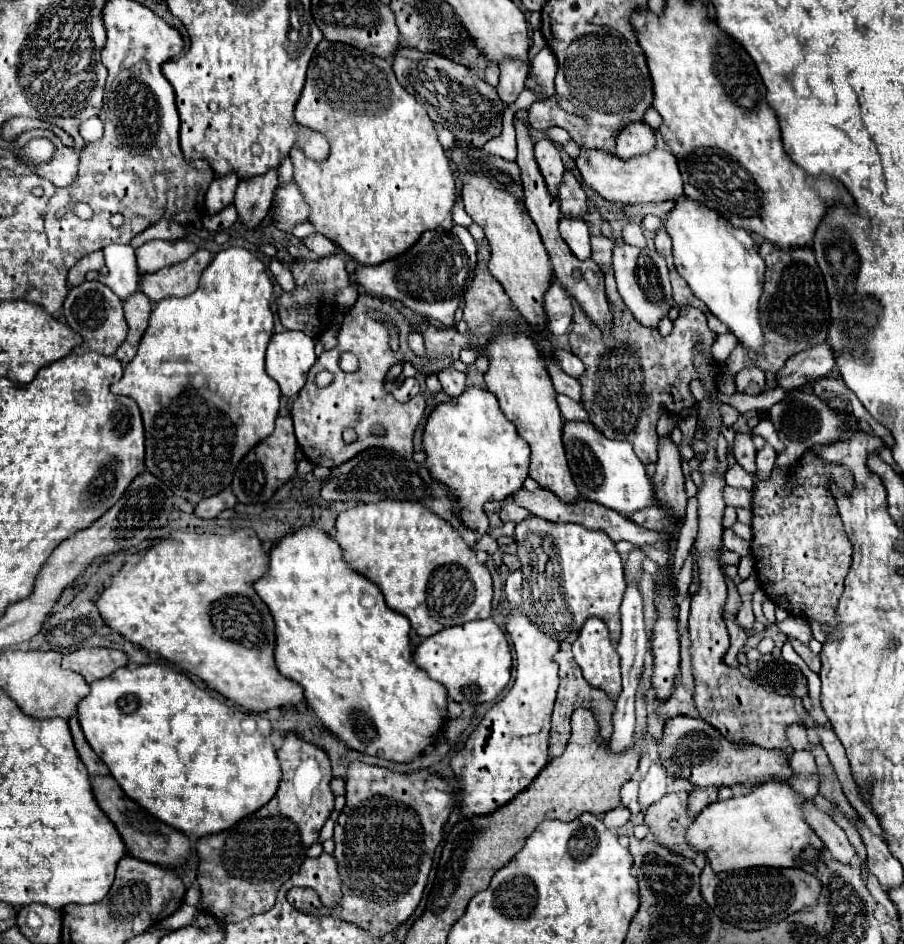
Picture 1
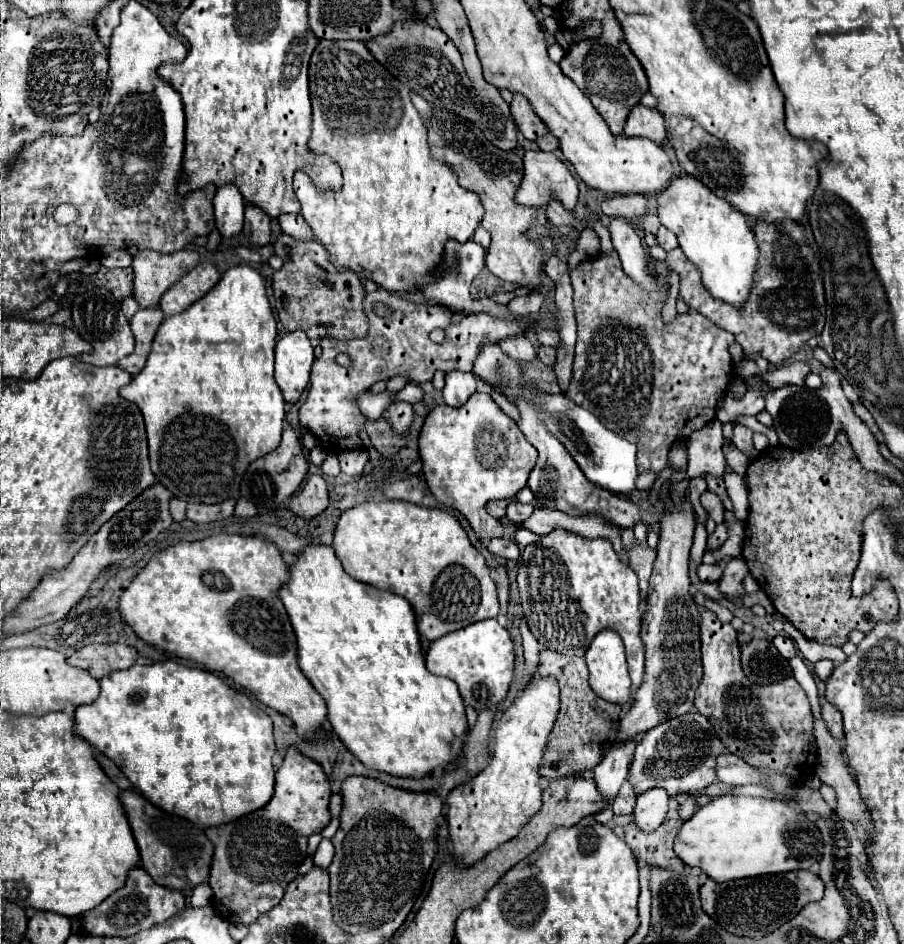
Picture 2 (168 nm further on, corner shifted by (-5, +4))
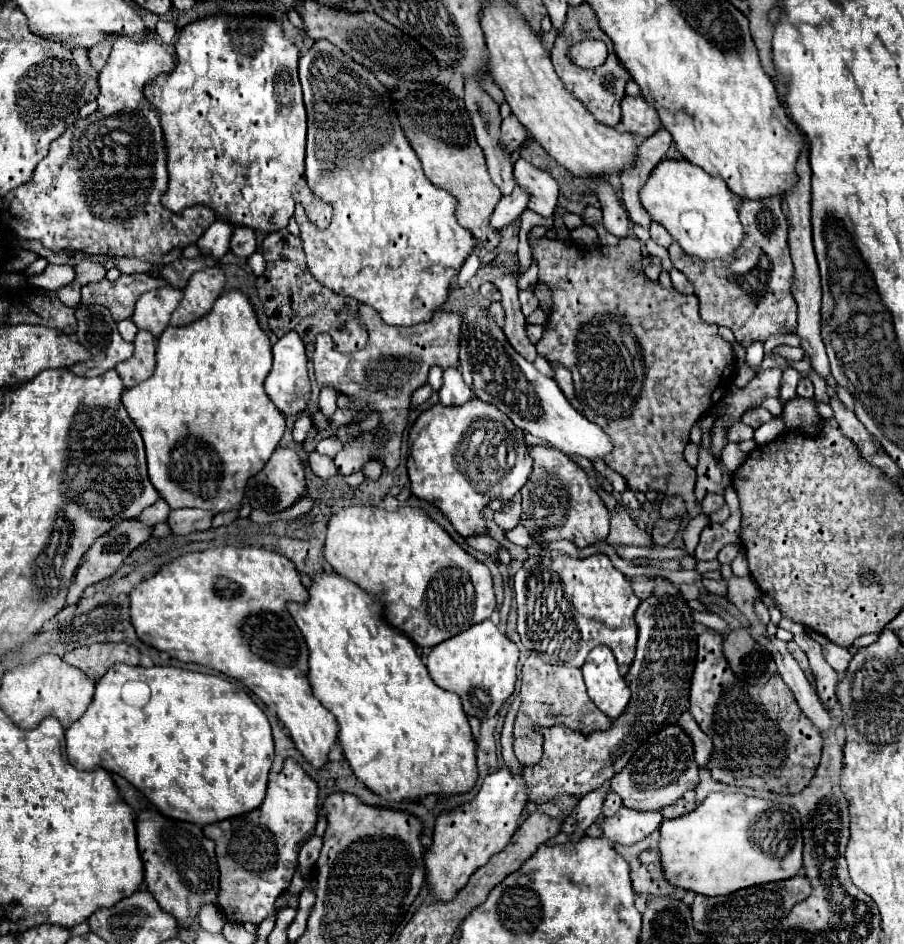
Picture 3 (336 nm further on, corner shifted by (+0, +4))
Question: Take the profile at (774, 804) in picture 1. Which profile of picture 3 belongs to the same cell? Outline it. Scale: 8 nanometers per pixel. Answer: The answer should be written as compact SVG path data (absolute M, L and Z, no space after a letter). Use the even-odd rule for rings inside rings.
M711 793L691 813L663 819L659 853L665 879L697 895L719 897L761 883L791 879L803 865L801 821L795 809L743 793Z

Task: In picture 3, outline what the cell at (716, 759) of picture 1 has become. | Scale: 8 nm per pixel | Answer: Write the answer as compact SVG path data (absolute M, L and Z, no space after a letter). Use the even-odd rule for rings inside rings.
M669 725L657 735L649 737L631 757L621 773L611 779L611 791L617 793L625 807L635 811L661 811L675 803L685 791L699 783L699 767L693 757L689 735L679 725Z

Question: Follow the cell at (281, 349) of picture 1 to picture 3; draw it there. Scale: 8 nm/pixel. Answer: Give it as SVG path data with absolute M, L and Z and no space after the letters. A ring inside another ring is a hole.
M289 331L273 345L273 369L265 379L265 393L283 415L297 415L307 409L307 403L311 399L307 357L305 357L305 345L295 331Z

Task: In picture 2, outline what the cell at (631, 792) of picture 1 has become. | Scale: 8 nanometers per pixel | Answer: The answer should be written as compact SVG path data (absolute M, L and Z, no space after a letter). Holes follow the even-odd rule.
M626 781L612 801L612 811L614 815L626 815L626 813L632 813L634 805L636 805L636 793L632 791L632 783Z

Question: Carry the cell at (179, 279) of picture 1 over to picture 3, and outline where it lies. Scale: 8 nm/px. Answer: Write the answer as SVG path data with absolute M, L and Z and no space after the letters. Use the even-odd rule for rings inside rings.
M207 267L193 273L193 277L185 287L183 301L171 315L171 325L185 327L191 325L191 321L207 315L215 299L219 299L223 287L225 287L225 275L219 267Z

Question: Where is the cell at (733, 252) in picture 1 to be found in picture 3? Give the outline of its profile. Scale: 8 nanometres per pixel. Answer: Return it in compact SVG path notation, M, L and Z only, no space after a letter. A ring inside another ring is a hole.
M663 159L657 163L641 187L639 199L653 221L661 223L687 255L725 259L741 245L743 227L727 183L703 173L703 169L687 163L687 159Z

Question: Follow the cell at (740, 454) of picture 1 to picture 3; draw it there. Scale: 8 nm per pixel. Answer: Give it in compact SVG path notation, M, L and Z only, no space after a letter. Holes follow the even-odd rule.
M737 421L733 423L733 427L729 429L729 441L747 441L747 439L753 439L753 427L745 425L743 421Z

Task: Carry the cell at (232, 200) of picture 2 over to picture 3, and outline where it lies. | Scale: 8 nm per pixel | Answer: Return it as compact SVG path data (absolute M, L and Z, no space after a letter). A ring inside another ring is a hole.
M217 219L197 241L197 247L201 251L203 257L213 257L213 259L221 259L227 249L229 249L229 239L231 239L233 227L229 223L225 223L223 219Z

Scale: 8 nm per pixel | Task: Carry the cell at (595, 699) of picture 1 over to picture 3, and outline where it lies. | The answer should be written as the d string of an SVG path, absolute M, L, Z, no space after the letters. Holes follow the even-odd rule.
M529 655L527 661L523 663L523 683L521 683L521 707L517 711L515 717L515 755L519 759L521 765L533 765L541 761L543 755L543 737L535 731L535 725L539 727L553 727L553 725L567 725L575 731L583 731L583 733L591 733L591 731L607 731L611 727L611 719L607 719L605 713L601 713L595 703L589 699L585 683L583 683L583 675L581 669L575 667L559 667L559 665L549 665L545 663L539 655Z

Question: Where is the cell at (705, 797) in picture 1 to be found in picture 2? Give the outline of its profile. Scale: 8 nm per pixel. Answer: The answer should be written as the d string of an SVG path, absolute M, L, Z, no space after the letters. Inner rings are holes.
M686 795L684 801L680 801L680 817L686 821L698 811L698 795Z

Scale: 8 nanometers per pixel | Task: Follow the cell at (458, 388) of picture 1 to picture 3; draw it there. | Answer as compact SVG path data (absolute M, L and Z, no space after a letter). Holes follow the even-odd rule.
M445 369L443 387L439 389L443 405L463 405L473 397L473 391L463 383L457 369Z

